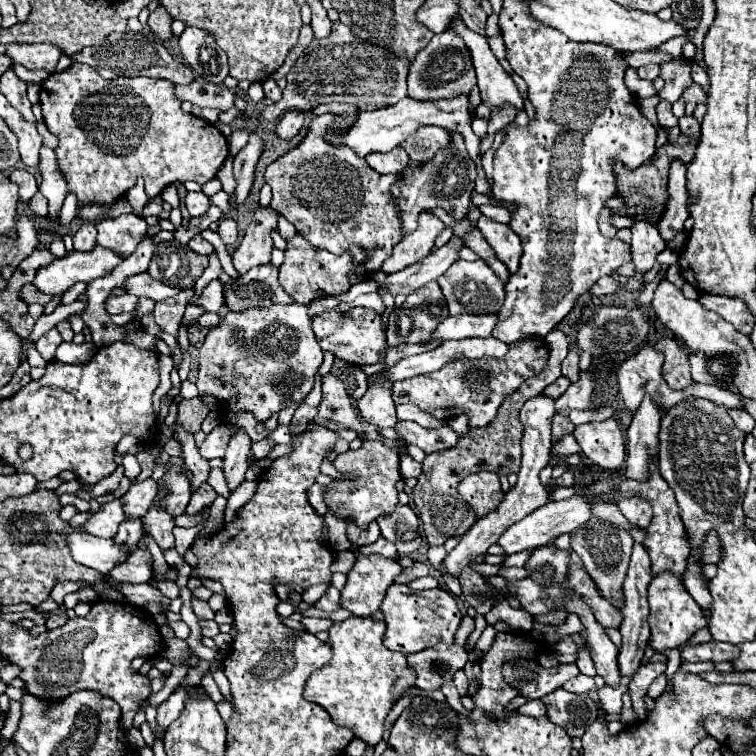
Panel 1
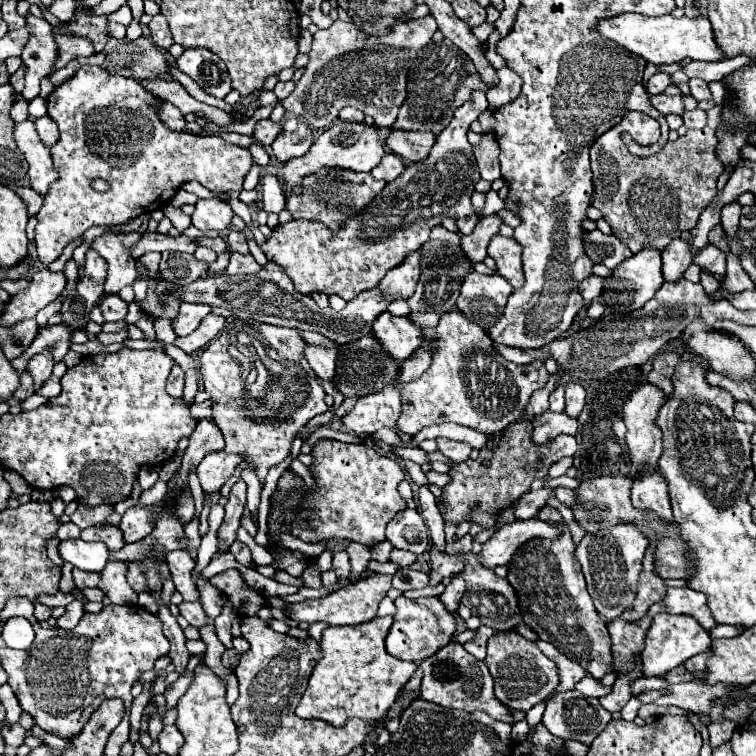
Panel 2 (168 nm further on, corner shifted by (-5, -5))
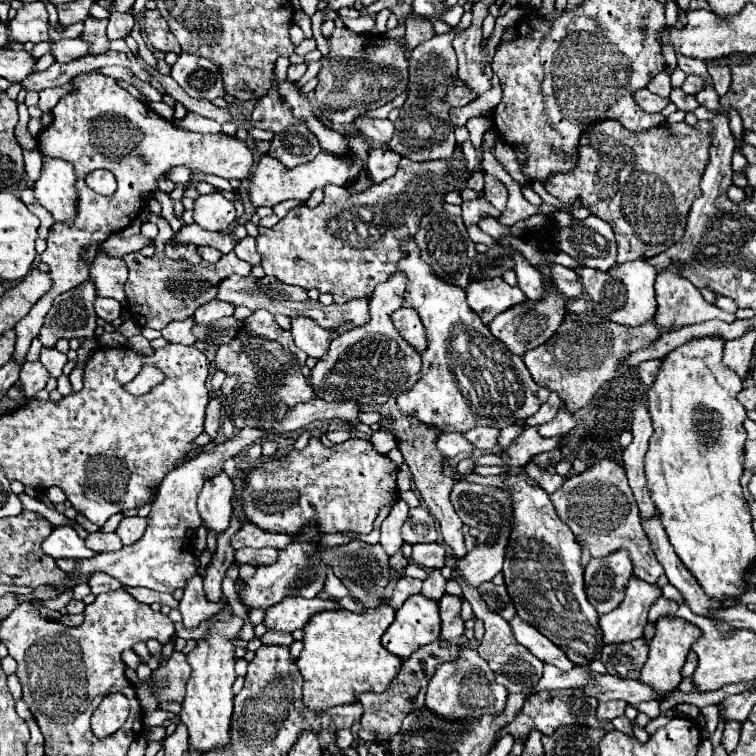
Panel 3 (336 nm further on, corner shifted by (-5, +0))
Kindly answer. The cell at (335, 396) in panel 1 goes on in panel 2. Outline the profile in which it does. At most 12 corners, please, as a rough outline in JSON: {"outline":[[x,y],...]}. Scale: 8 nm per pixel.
{"outline":[[305,345],[309,365],[325,381],[335,377],[335,349]]}

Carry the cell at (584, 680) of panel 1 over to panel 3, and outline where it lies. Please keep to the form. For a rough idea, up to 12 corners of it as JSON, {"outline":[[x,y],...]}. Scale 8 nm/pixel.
{"outline":[[519,616],[511,620],[517,642],[541,662],[563,672],[571,660]]}

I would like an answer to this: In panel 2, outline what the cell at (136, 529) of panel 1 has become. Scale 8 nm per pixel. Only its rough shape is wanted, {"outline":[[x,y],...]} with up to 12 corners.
{"outline":[[111,561],[99,573],[105,605],[137,605],[125,581],[127,563]]}

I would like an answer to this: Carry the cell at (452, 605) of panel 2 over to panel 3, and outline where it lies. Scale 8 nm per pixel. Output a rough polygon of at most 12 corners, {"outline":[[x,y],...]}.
{"outline":[[445,594],[439,600],[441,638],[463,634],[461,596]]}

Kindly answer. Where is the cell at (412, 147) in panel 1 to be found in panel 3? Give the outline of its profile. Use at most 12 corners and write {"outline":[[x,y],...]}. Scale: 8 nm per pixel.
{"outline":[[357,118],[355,128],[379,144],[393,138],[393,122]]}

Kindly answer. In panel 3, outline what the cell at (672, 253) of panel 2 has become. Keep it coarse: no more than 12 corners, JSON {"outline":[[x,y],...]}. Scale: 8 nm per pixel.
{"outline":[[679,260],[657,274],[657,324],[683,328],[735,316],[705,302]]}

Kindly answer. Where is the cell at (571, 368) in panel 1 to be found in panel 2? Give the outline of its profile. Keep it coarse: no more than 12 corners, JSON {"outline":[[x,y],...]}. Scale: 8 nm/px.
{"outline":[[579,383],[565,385],[565,415],[579,417],[585,389]]}

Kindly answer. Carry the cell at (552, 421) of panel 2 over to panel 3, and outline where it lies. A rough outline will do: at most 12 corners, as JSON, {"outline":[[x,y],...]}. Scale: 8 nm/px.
{"outline":[[527,426],[503,452],[509,466],[559,446],[561,436],[543,438]]}

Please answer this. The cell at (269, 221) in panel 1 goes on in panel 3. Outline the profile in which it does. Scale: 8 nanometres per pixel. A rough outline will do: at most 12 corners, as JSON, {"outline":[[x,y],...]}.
{"outline":[[235,252],[191,266],[165,254],[127,254],[129,312],[163,330],[213,300]]}

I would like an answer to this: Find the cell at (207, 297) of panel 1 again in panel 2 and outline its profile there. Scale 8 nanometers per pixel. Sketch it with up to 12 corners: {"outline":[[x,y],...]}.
{"outline":[[181,303],[171,321],[177,337],[197,329],[209,305]]}

